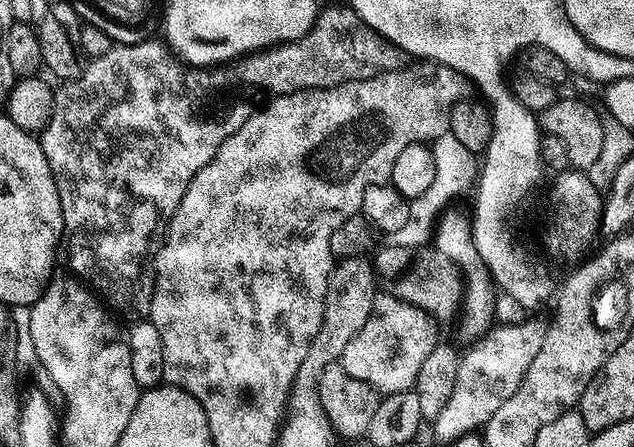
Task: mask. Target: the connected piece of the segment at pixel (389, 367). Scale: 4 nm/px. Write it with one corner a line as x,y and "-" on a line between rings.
392,292
378,293
367,324
343,348
341,366
347,376
371,384
381,396
414,389
423,360
427,360
431,348
439,345
437,329
438,323
419,307
405,303

